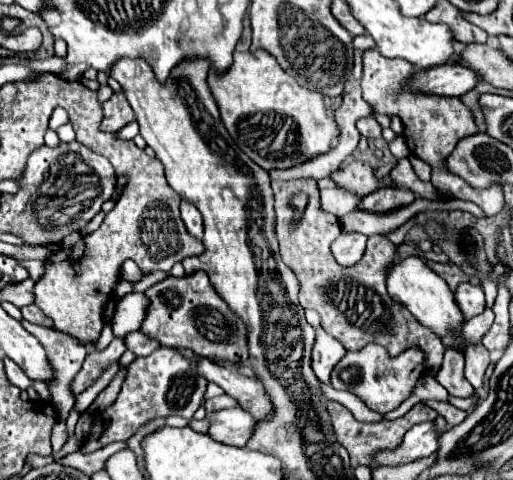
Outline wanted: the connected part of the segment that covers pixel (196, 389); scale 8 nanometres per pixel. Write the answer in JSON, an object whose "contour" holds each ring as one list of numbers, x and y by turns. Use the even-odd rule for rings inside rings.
{"contour":[[159,347,149,357,137,357,129,365,129,375,119,391,119,397,105,409,105,417,99,417,93,423,81,451,93,453,113,441,127,441,155,417,185,415,185,419,193,419,193,413,205,399,207,383,209,381,197,371,197,361,179,355,175,349]]}

